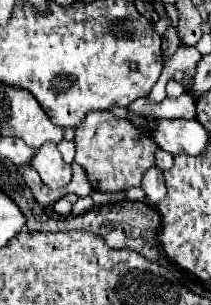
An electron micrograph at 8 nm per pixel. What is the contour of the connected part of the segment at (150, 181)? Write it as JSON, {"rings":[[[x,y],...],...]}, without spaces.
{"rings":[[[157,166],[149,168],[149,170],[145,172],[145,176],[143,176],[141,188],[145,190],[147,198],[149,198],[153,204],[157,204],[157,202],[165,196],[165,192],[167,192],[167,190],[165,190],[165,180],[163,180],[163,170],[159,170]]]}

